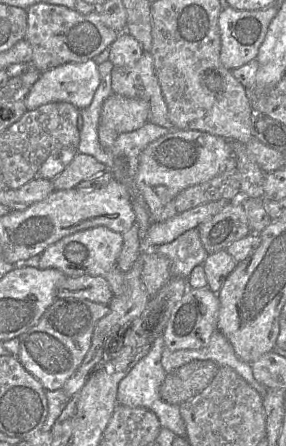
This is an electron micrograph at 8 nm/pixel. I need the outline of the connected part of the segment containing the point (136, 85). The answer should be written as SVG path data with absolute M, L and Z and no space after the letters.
M144 51L133 66L114 66L111 72L111 87L114 94L146 100L150 105L148 122L170 130L174 128L150 52Z

